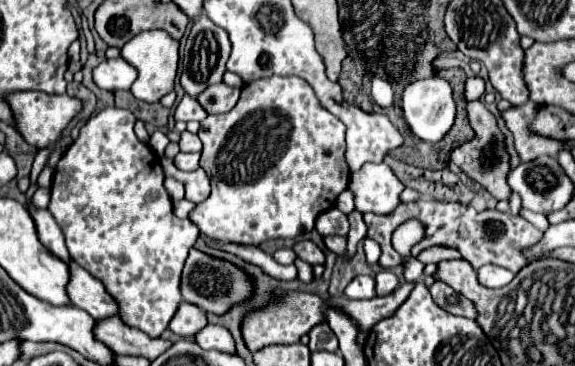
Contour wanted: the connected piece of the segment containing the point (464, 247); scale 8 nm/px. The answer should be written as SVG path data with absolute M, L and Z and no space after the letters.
M419 199L419 201L413 201L413 203L401 203L389 215L365 213L367 237L381 245L381 259L379 259L381 267L389 269L389 267L399 265L399 255L391 247L391 235L401 223L405 223L409 219L417 219L425 227L425 237L417 245L413 245L413 249L411 249L411 253L415 257L417 257L419 251L423 251L431 245L447 245L447 247L455 247L463 255L463 259L467 259L475 269L479 269L481 265L493 263L493 265L501 265L501 267L511 269L513 273L517 273L525 265L531 263L531 259L527 257L525 251L531 249L533 245L541 243L541 239L543 239L543 231L533 227L523 217L515 217L511 213L501 213L497 209L477 211L475 207L463 205L463 203L437 203L437 201Z

